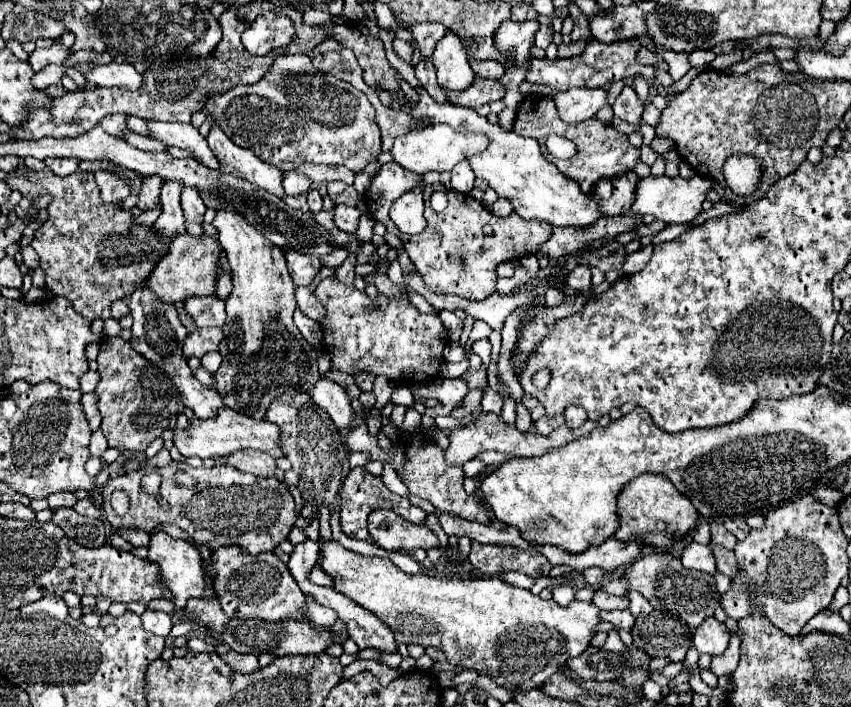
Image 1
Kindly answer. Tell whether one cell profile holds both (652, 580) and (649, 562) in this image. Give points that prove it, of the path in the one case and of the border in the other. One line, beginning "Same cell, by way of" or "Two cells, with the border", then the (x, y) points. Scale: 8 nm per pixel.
Same cell, by way of (651, 571)

